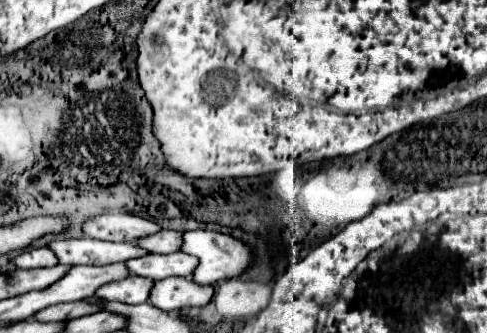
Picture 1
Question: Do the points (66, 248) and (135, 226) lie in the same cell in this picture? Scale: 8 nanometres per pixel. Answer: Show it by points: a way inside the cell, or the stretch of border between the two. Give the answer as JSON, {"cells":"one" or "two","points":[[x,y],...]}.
{"cells":"two","points":[[84,236],[91,237],[91,239],[98,239],[101,241],[127,242],[136,244]]}

